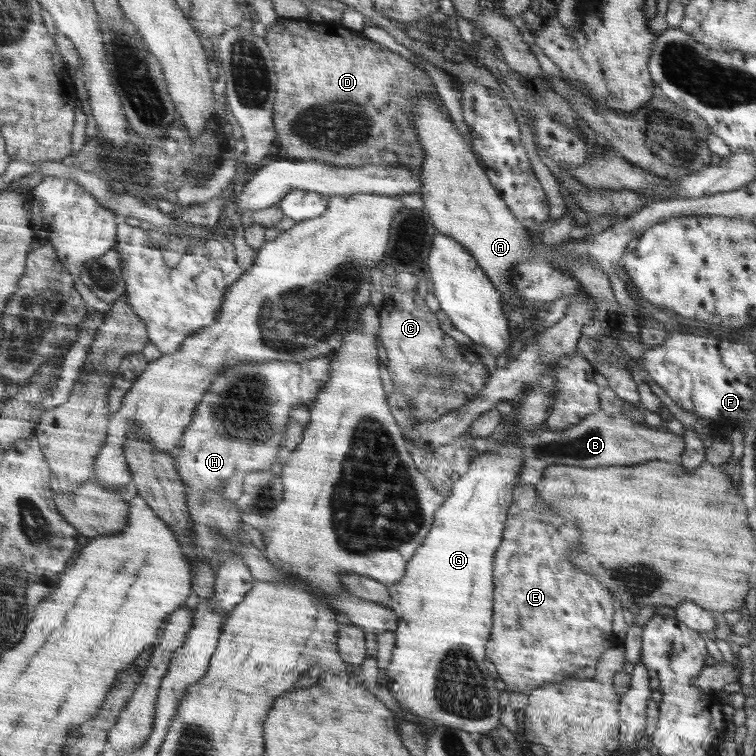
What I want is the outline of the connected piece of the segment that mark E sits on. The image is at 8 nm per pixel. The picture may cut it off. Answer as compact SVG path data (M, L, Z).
M518 484L514 488L512 505L508 510L502 543L500 549L496 551L493 561L493 625L488 644L486 644L486 656L496 667L499 678L505 682L508 692L530 693L535 688L542 687L545 683L569 681L571 678L582 677L582 673L586 672L586 668L594 668L606 652L622 644L618 632L614 632L614 616L618 616L620 610L618 600L614 596L610 596L610 590L600 586L596 578L590 578L584 572L574 570L574 566L566 560L566 556L572 552L572 548L576 548L576 544L580 540L580 534L574 528L574 522L570 520L570 516L566 516L566 512L552 512L552 508L538 496L534 486L536 484Z

